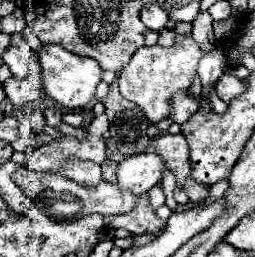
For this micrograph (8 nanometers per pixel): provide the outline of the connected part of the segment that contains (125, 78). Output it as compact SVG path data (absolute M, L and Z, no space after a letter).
M185 36L181 42L173 44L171 48L165 46L141 46L131 62L127 64L127 70L119 74L119 90L125 100L135 102L147 116L151 124L161 122L169 116L171 112L171 98L175 92L189 90L195 76L197 76L197 62L205 56L207 52L201 50L201 46L191 38Z

